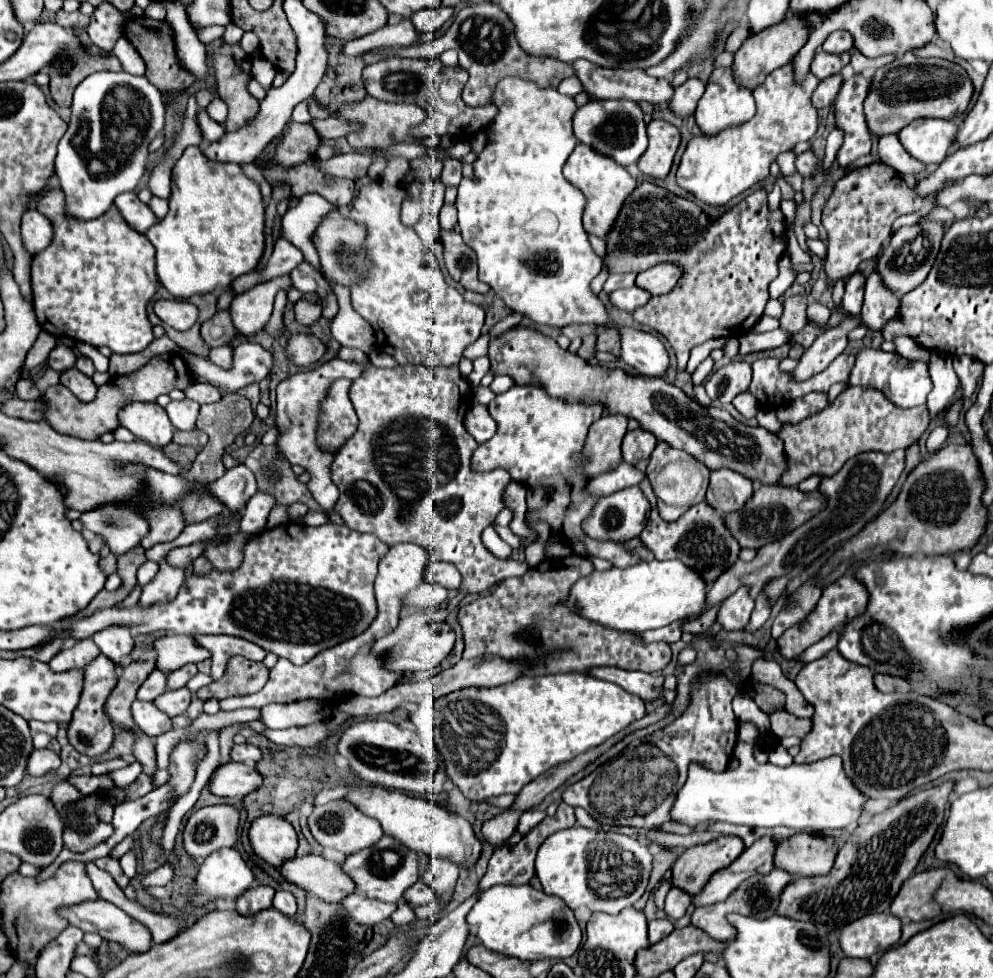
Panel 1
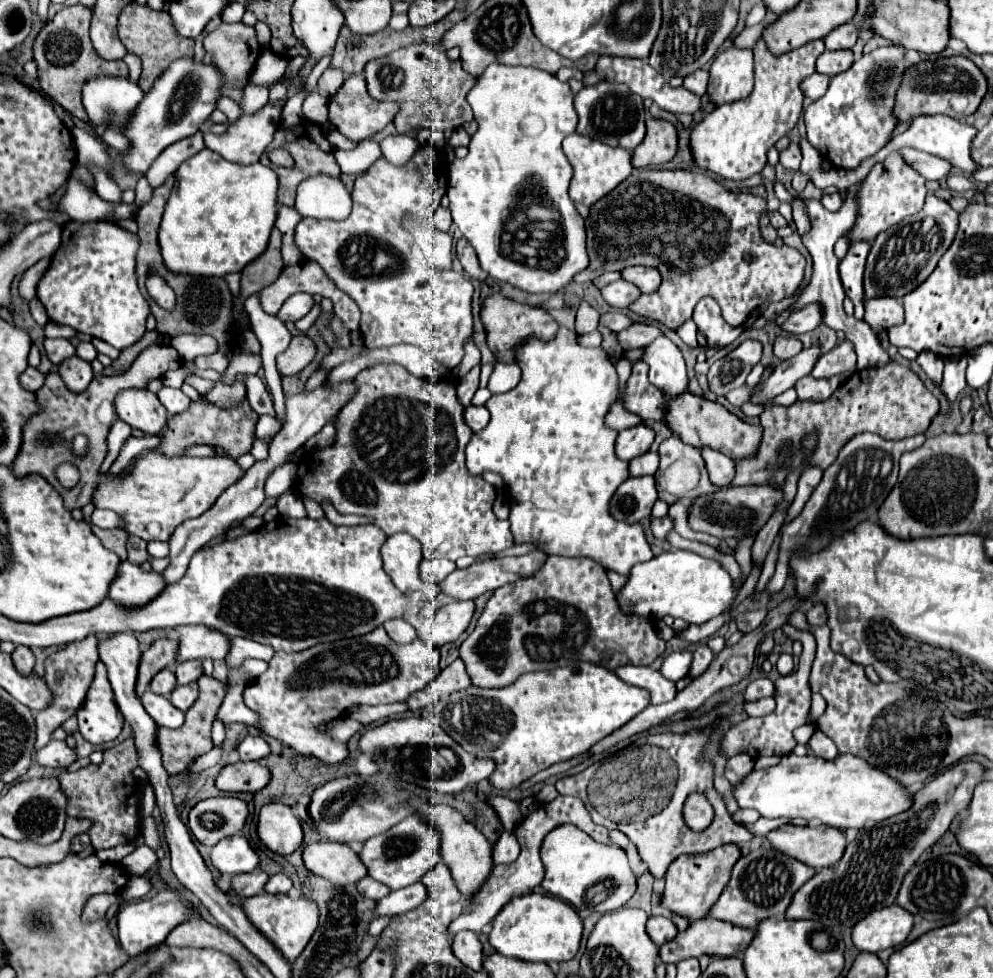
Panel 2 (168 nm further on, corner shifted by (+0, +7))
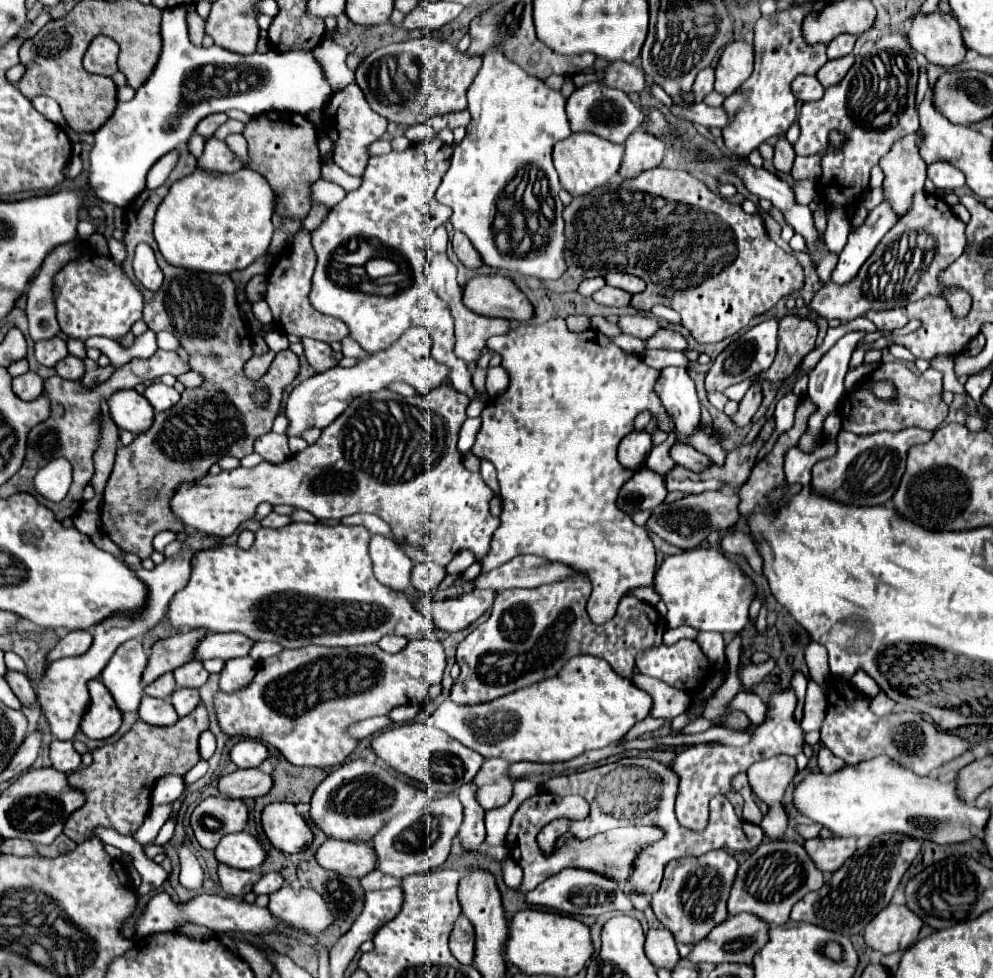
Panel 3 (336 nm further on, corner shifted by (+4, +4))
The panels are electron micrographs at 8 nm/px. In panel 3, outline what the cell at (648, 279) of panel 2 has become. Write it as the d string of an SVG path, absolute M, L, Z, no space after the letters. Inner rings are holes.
M610 272L604 278L606 278L608 286L622 288L622 290L626 290L630 294L638 294L638 292L646 290L646 282L642 278L636 278L636 276L626 274L626 272Z

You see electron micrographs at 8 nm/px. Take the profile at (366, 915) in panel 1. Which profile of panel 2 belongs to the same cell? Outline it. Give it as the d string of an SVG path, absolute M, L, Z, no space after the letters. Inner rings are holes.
M366 875L364 879L358 881L358 889L360 889L360 893L362 893L364 897L374 899L374 901L378 901L380 897L386 897L386 895L390 893L390 889L388 889L384 883L378 883L378 881L372 879L370 875Z

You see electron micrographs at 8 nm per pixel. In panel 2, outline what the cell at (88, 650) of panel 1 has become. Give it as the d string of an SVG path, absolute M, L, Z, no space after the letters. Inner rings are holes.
M88 635L88 639L68 643L66 647L52 653L44 661L44 681L52 693L52 703L46 709L36 713L36 751L52 739L54 729L58 729L68 717L76 715L92 683L96 661L98 661L98 637L96 635Z

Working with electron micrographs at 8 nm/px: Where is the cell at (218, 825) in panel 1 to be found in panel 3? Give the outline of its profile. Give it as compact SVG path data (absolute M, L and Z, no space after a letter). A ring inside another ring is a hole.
M222 796L202 800L192 816L190 826L198 844L206 850L214 850L224 834L244 830L248 822L248 808L242 800L228 800Z

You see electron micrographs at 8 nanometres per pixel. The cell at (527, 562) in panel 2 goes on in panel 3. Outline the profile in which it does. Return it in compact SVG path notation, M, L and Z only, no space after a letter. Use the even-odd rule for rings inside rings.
M516 556L510 562L490 570L482 572L472 580L474 590L506 590L506 588L538 588L542 584L558 582L560 578L566 578L574 574L574 568L550 562L540 556Z

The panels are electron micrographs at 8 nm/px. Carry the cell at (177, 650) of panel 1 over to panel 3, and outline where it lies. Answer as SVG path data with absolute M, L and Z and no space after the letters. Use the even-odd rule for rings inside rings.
M206 634L194 650L194 658L198 660L208 660L208 658L220 658L220 660L230 660L238 656L246 656L248 650L252 648L252 640L244 638L242 634Z

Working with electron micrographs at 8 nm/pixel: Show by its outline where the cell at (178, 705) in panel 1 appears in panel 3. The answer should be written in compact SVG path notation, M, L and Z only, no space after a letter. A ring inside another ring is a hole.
M178 688L170 696L170 702L178 712L178 716L186 716L200 704L200 694L198 690L192 690L192 688Z

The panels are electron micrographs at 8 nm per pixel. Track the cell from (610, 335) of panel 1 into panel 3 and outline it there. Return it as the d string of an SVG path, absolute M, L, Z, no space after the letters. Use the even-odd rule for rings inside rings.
M658 330L654 336L644 340L646 348L670 348L670 350L686 350L686 338L676 330Z

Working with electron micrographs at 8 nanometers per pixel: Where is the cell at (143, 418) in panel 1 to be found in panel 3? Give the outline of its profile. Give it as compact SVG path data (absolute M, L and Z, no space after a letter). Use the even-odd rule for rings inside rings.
M118 390L108 400L108 408L116 426L132 434L146 432L154 422L152 404L136 390Z

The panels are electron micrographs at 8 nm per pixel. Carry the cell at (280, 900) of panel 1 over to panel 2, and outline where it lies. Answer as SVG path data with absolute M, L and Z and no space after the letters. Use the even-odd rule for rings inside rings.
M284 873L272 875L272 877L268 879L266 887L264 887L266 893L288 893L290 889L292 889L292 881L290 881L290 877L286 877Z

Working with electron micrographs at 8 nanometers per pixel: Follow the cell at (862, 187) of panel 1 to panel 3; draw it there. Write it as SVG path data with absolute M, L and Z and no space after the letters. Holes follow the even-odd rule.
M916 132L900 138L878 166L884 172L884 202L902 218L910 210L914 194L924 190L926 182L926 164L916 150Z

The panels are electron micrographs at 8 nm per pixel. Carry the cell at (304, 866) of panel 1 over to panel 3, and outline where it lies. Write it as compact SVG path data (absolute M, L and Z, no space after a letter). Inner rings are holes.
M328 838L316 850L314 858L324 870L350 878L362 878L376 868L376 854L372 854L372 846L362 842L342 842Z

